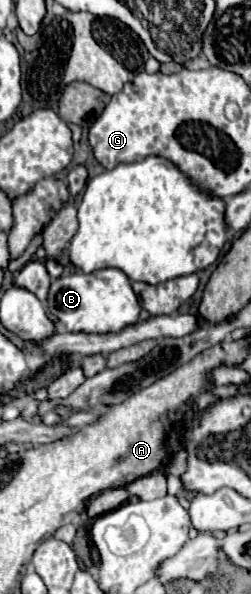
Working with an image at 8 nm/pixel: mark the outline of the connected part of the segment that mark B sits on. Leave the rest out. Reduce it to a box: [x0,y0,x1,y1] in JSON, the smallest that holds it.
[46,269,140,333]

